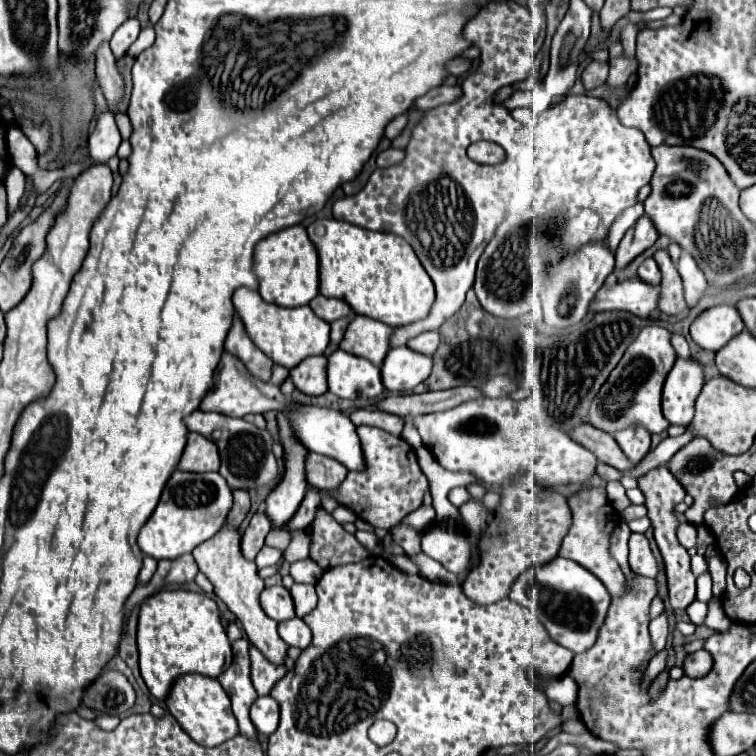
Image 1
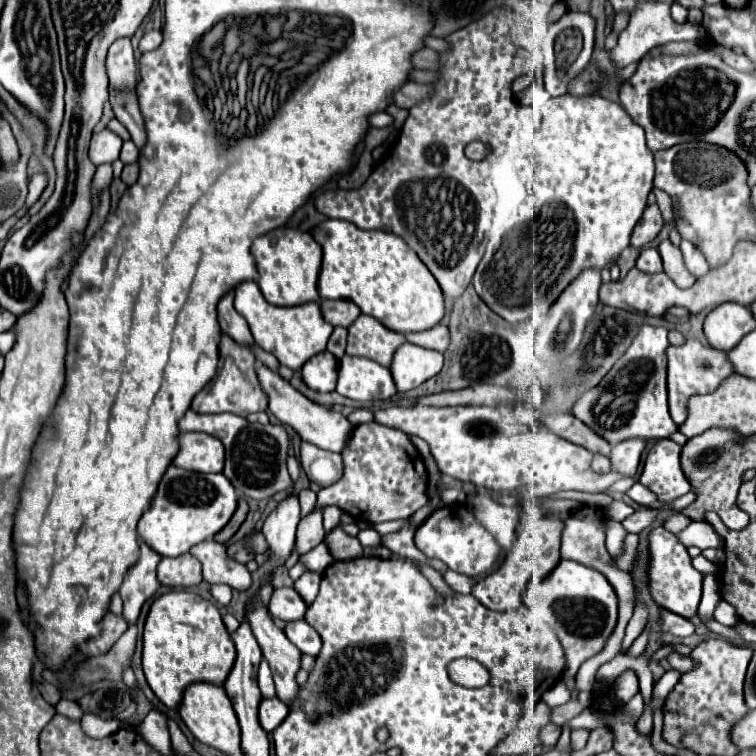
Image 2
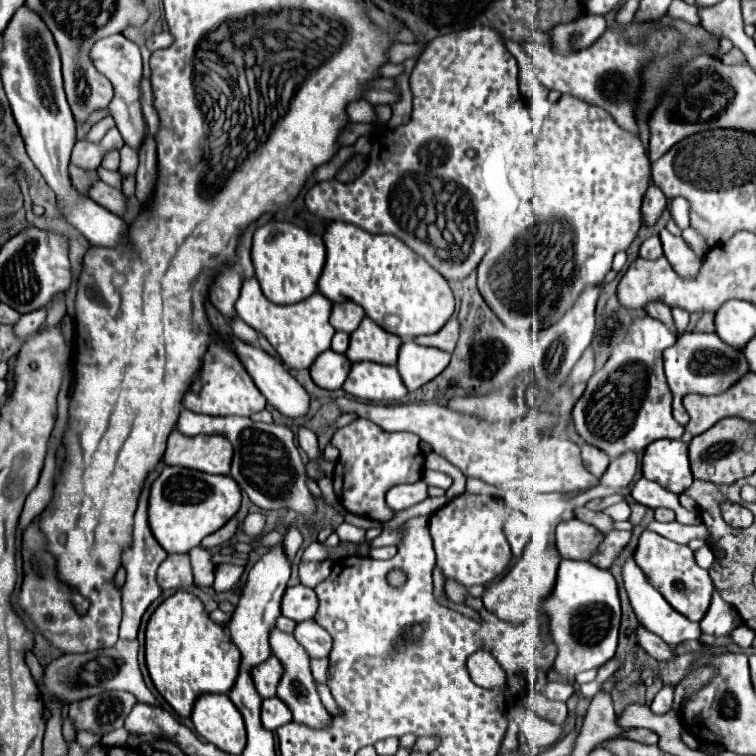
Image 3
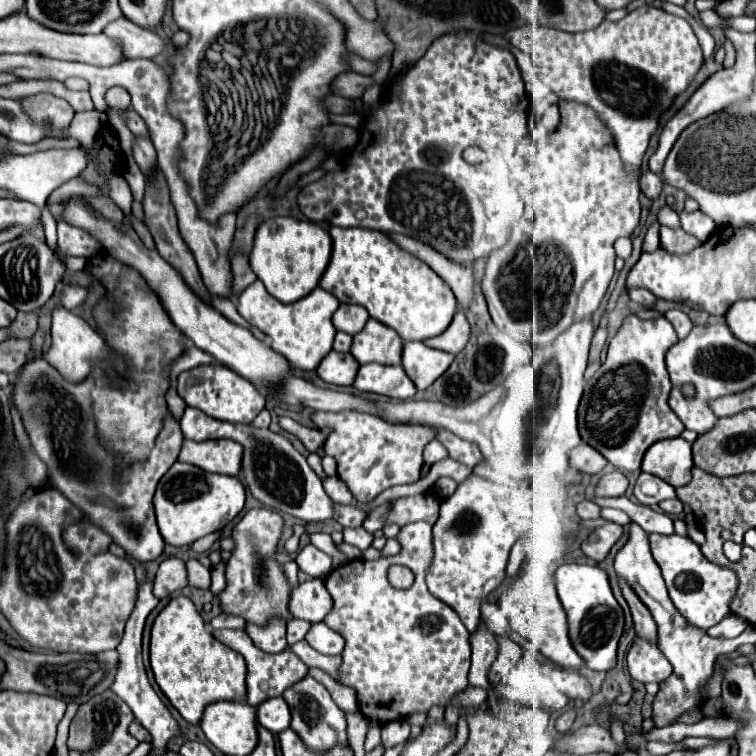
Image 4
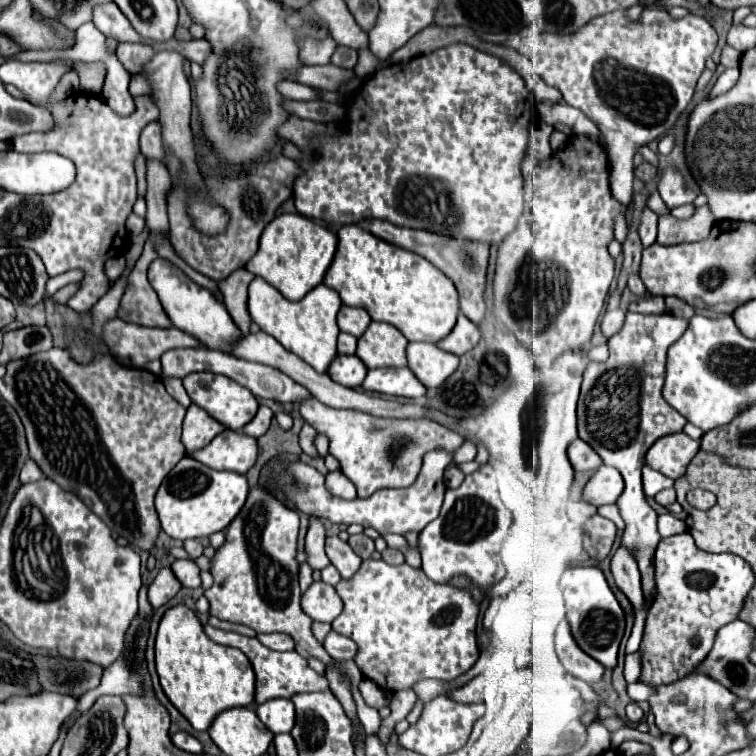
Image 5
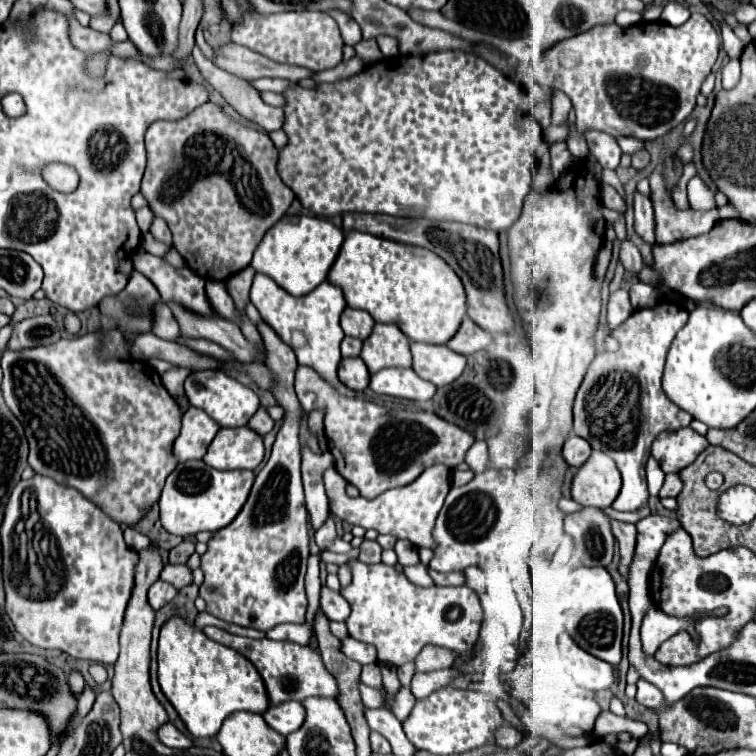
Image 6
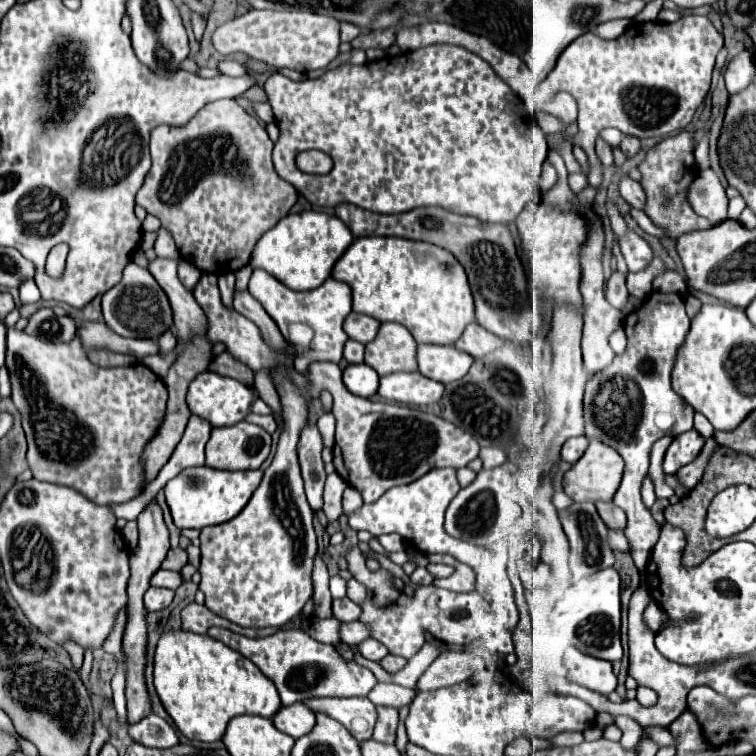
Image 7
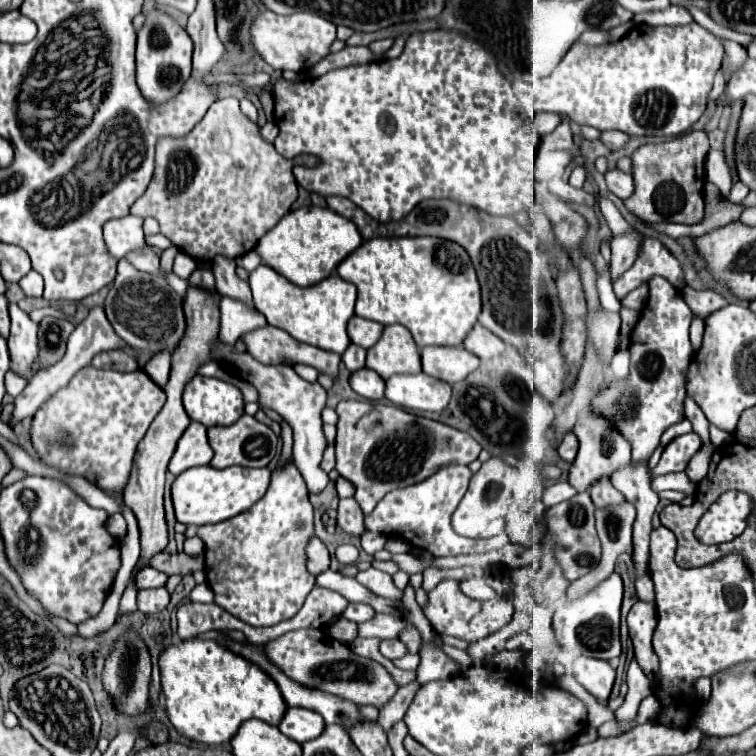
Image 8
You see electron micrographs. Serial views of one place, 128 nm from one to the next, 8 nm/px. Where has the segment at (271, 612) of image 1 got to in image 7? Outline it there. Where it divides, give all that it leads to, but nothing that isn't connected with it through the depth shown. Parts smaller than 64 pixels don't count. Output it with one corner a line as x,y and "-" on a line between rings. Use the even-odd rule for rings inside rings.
336,598
332,602
332,612
334,612
336,620
340,620
340,622
352,622
352,620
358,620
358,616
360,616
362,610
350,598
340,598
340,600

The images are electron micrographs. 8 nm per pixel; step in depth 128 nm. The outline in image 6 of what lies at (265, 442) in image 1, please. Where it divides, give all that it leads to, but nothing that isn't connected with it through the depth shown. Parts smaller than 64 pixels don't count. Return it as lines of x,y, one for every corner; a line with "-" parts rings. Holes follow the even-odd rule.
190,406
182,418
182,432
174,442
174,454
178,460
202,460
218,428
220,426
204,410
-
432,464
412,484
386,490
374,500
366,500
362,496
350,498
344,490
344,478
336,472
336,468
328,468
324,472
324,488
330,502
330,512
340,520
362,528
374,528
380,534
390,534
394,538
404,538
414,546
434,548
432,528
450,490
450,468
446,468
444,464

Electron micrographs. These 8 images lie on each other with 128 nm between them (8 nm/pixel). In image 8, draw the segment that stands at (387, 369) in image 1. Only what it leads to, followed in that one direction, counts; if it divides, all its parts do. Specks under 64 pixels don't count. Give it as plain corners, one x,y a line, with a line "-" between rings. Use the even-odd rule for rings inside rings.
424,346
419,348
422,372
444,380
448,384
456,384
464,380
470,372
474,372
480,364
472,352
460,346

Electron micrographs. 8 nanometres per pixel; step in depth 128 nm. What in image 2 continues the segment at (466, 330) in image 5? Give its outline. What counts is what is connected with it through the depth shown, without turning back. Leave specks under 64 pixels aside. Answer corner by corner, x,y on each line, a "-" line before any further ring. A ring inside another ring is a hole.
436,324
432,326
432,330
424,330
424,332
416,332
416,334
406,334
406,340
410,344
422,346
422,348
430,348
430,350
438,350
444,352
450,344
450,332
446,324

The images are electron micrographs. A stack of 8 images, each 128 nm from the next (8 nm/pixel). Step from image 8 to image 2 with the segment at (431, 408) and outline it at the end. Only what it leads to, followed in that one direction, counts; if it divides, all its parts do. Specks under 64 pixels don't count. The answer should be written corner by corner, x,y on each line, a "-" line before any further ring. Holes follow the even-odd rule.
344,354
338,360
336,392
356,402
374,402
392,398
396,386
388,368
370,358

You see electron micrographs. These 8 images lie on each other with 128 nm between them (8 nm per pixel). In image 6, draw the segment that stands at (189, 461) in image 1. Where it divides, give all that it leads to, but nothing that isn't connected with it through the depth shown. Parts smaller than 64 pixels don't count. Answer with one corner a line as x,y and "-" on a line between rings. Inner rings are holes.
170,368
170,370
166,370
166,372
162,374
162,384
164,384
164,388
170,392
172,398
184,396
182,384
184,384
184,380
186,380
188,374
190,374
190,372
184,370
184,368
-
248,426
220,428
207,449
204,462
216,470
254,470
264,458
262,436

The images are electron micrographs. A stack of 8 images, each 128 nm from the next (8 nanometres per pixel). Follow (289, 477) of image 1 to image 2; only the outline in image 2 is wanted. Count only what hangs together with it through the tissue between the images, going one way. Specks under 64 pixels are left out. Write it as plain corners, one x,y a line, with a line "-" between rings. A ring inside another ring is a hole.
298,496
284,498
274,512
268,514
262,526
262,534
270,544
270,554
274,560
286,560
294,550
294,534
300,520

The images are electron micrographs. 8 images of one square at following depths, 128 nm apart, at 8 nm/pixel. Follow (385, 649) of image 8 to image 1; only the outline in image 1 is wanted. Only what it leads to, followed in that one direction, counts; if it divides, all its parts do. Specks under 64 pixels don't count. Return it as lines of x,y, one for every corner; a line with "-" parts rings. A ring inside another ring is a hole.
292,618
286,622
278,624
278,634
280,638
288,644
288,646
296,646
296,648
306,648
310,644
310,628
304,624
304,620
300,618

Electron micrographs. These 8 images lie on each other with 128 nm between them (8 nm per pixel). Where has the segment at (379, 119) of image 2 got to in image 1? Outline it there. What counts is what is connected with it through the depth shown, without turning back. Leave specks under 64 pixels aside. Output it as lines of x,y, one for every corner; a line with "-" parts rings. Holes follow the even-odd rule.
406,114
396,116
396,118
386,126
386,138
394,140
394,138
396,138
404,128
406,128
406,124
408,124
408,116
406,116

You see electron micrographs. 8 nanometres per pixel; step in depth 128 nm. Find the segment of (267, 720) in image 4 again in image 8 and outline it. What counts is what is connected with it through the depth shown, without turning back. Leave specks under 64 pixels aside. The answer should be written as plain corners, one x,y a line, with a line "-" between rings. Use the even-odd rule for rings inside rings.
288,708
284,718
278,724
280,732
298,744
314,740
324,730
324,720
316,716
316,712
308,712
306,708

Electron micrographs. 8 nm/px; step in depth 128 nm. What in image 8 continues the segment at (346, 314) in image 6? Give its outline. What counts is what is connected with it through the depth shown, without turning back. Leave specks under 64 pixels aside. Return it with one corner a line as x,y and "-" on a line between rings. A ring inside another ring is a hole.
352,316
348,322
348,336
354,344
362,346
362,348
372,348
378,338
382,336
382,324
360,318
360,316

